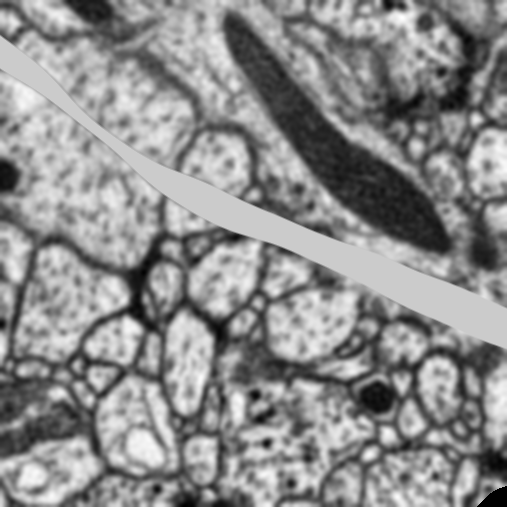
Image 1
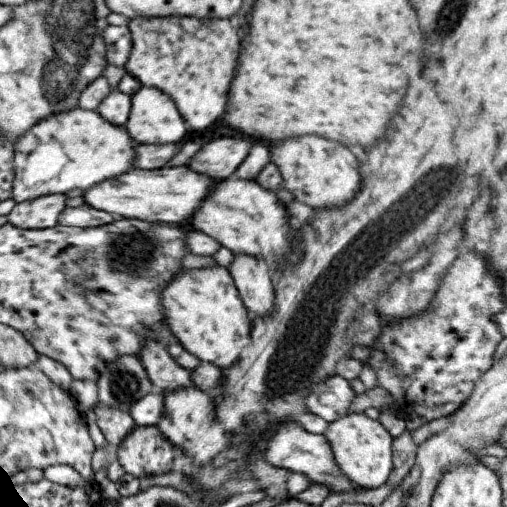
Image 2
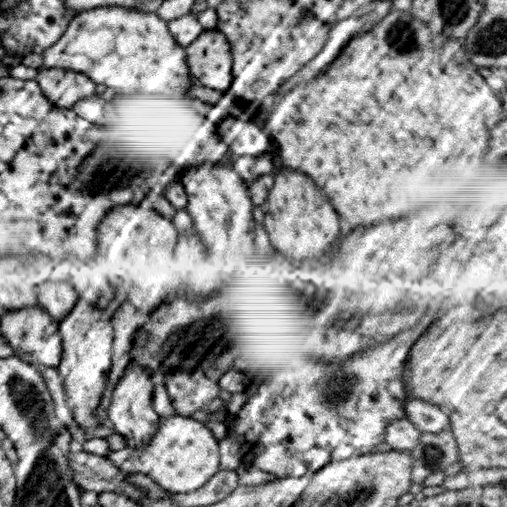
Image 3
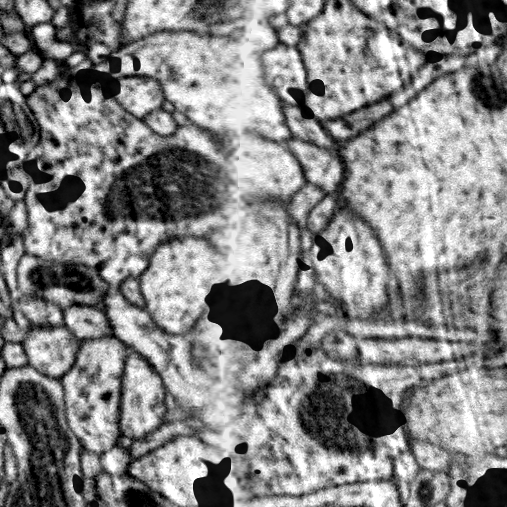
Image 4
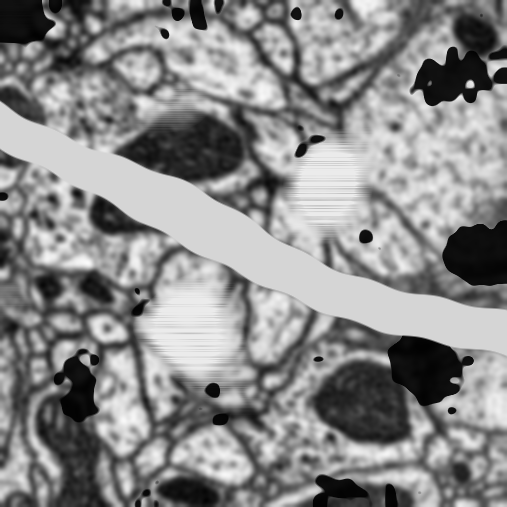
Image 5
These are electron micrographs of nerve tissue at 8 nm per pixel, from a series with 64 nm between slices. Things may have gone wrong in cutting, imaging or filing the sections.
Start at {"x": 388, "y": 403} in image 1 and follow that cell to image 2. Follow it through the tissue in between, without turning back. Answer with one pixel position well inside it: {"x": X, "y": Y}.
{"x": 124, "y": 382}

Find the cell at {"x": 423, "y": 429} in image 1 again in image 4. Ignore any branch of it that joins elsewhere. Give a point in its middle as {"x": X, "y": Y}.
{"x": 48, "y": 315}

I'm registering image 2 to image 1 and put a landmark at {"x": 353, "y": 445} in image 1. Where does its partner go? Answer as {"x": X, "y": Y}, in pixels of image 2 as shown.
{"x": 56, "y": 347}

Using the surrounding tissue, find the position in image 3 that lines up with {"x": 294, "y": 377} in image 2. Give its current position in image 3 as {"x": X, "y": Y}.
{"x": 186, "y": 357}

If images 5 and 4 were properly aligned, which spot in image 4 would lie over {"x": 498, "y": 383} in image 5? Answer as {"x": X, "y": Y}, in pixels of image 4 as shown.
{"x": 467, "y": 409}

